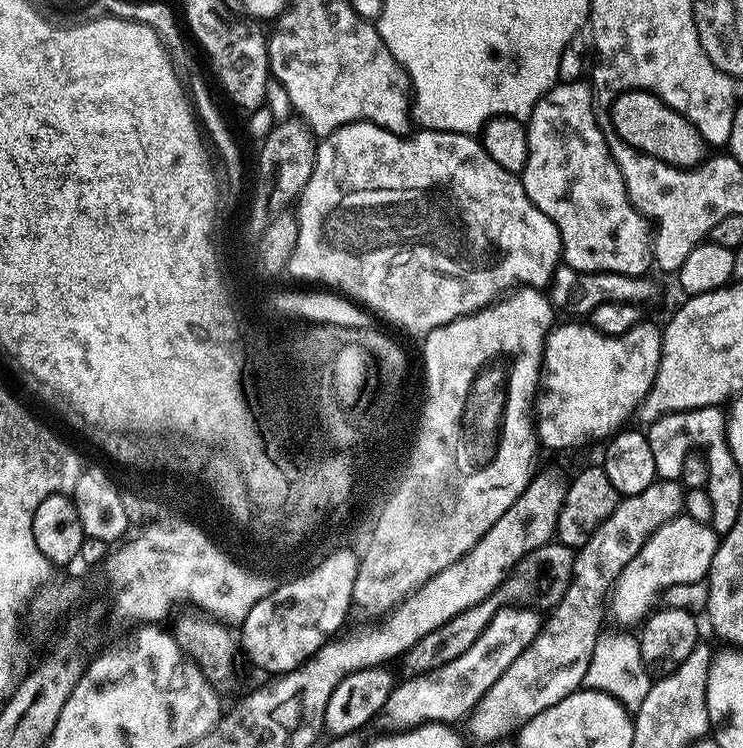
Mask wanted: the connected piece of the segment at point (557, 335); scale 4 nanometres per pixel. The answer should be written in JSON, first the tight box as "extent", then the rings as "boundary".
{"extent":[534,322,659,448],"boundary":[[[641,322],[621,336],[603,336],[584,324],[557,323],[544,344],[542,387],[534,401],[536,434],[543,447],[580,448],[591,440],[607,441],[634,416],[658,374],[659,327]]]}

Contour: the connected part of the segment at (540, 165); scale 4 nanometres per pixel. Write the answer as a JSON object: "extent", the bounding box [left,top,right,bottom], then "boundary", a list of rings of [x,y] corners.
{"extent":[522,79,654,276],"boundary":[[[583,79],[558,82],[541,96],[526,121],[528,157],[522,173],[524,189],[530,202],[534,202],[534,206],[538,206],[538,210],[554,222],[560,235],[565,265],[576,271],[643,276],[649,271],[647,268],[651,269],[654,264],[654,236],[650,231],[650,221],[630,202],[626,182],[612,157],[608,136],[596,121],[595,111],[594,93]]]}

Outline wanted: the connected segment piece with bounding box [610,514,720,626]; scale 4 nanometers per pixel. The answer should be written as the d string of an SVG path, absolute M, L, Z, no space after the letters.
M681 514L653 532L617 578L610 595L610 610L626 623L637 625L657 603L661 590L674 584L704 580L719 544L719 533L709 523Z

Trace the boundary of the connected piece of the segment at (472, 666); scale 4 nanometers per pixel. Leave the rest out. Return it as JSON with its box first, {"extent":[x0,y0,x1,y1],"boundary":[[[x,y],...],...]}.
{"extent":[382,646,512,730],"boundary":[[[470,646],[461,657],[446,662],[438,669],[407,677],[408,688],[397,683],[393,692],[386,698],[382,720],[385,720],[392,730],[419,728],[421,724],[433,722],[455,725],[455,720],[461,721],[468,716],[512,662],[512,656],[488,656],[488,648]]]}

